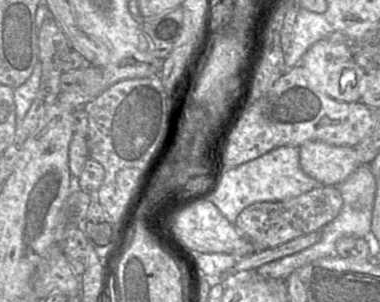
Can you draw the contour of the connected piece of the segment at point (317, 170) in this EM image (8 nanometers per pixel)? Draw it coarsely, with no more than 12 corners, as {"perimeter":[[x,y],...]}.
{"perimeter":[[310,140],[299,146],[302,171],[338,185],[360,165],[355,147]]}

